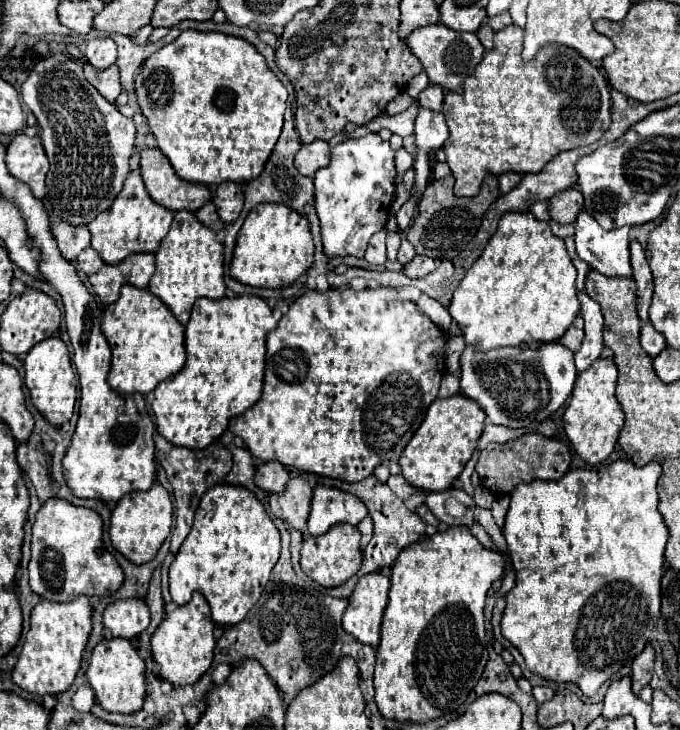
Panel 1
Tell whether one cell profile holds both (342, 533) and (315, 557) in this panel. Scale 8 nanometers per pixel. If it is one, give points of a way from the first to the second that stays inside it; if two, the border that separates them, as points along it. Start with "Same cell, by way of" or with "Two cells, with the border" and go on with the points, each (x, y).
Same cell, by way of (327, 554), (316, 556)

